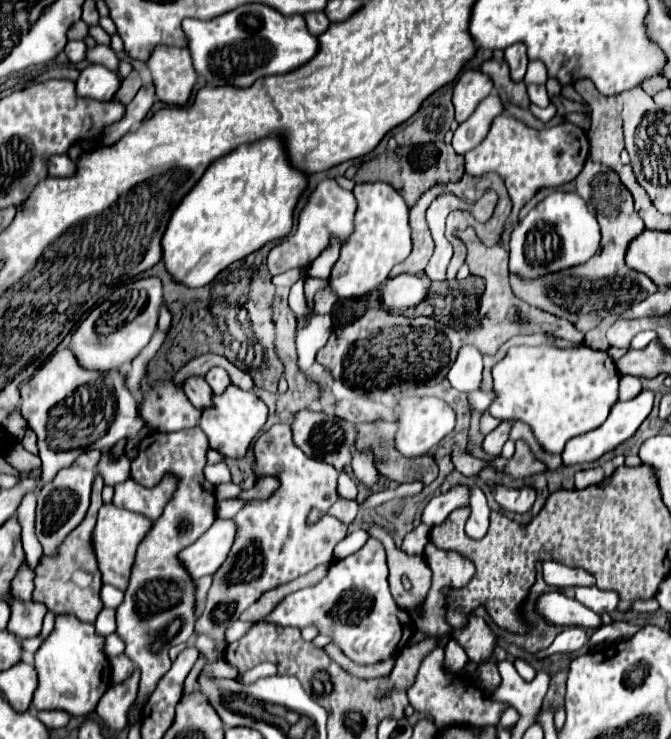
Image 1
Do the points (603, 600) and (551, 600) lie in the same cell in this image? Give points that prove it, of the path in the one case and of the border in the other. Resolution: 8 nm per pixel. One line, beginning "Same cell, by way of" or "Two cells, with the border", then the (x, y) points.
Two cells, with the border (558, 590), (560, 593), (563, 593), (563, 596), (579, 601), (579, 604), (585, 605), (588, 609), (600, 614)

